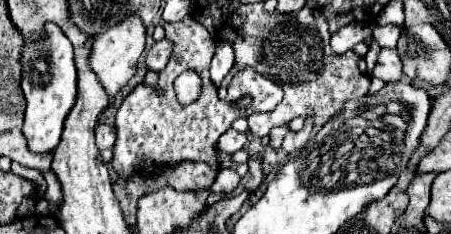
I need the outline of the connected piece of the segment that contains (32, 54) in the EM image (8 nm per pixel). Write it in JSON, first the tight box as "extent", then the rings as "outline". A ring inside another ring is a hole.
{"extent":[21,23,77,153],"outline":[[[55,23],[43,25],[43,37],[25,41],[21,51],[21,89],[27,99],[23,135],[35,153],[53,151],[63,133],[67,113],[73,109],[77,99],[77,67],[73,59],[73,45],[67,35]]]}

